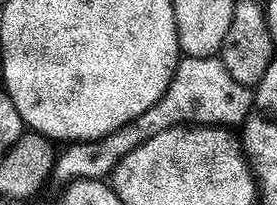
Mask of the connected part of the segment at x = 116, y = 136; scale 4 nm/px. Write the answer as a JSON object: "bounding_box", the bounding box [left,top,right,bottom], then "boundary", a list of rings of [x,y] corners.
{"bounding_box":[52,56,254,183],"boundary":[[[183,56],[164,95],[156,99],[156,103],[152,103],[152,107],[148,107],[144,115],[136,115],[136,119],[124,123],[124,127],[103,137],[97,137],[94,141],[67,144],[63,148],[66,150],[63,153],[61,150],[57,154],[52,174],[53,180],[71,183],[109,178],[121,159],[148,139],[152,139],[152,135],[160,135],[160,131],[168,131],[174,125],[187,123],[238,127],[245,122],[252,106],[254,106],[254,95],[251,86],[236,83],[236,79],[228,75],[224,63],[217,56]]]}

